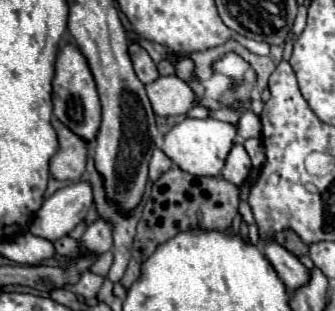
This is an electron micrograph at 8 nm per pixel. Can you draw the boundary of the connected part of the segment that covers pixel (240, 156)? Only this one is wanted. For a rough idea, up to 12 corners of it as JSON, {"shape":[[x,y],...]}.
{"shape":[[234,143],[222,177],[242,185],[250,175],[250,157]]}

